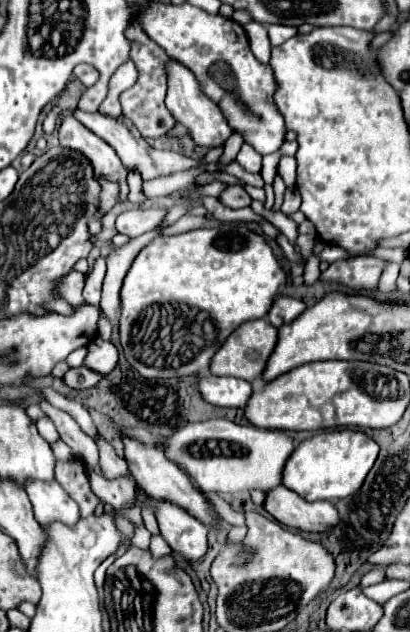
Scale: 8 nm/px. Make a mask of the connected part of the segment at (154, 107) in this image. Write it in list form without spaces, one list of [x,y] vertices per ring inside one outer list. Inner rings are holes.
[[[137,22],[127,30],[127,36],[133,42],[131,60],[139,68],[139,80],[135,82],[133,88],[125,90],[119,96],[119,102],[123,106],[123,116],[129,118],[139,128],[141,136],[145,136],[145,138],[157,138],[161,134],[167,134],[175,126],[175,118],[169,114],[169,110],[165,108],[165,102],[163,102],[165,100],[165,92],[167,92],[167,74],[165,74],[167,54],[165,54],[165,50],[159,44],[155,44],[143,32],[143,28]]]

